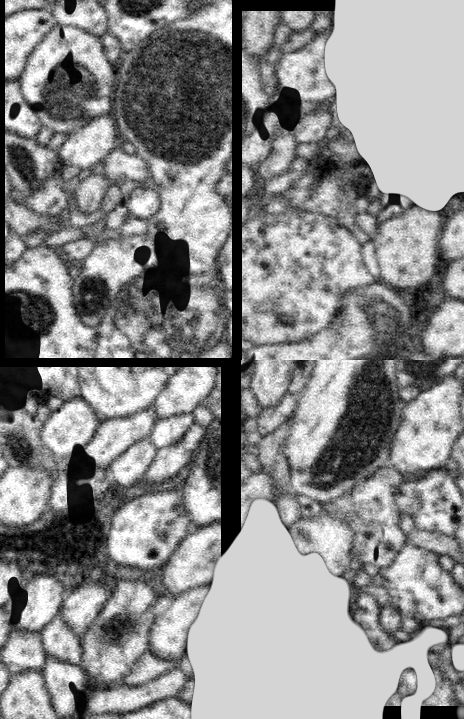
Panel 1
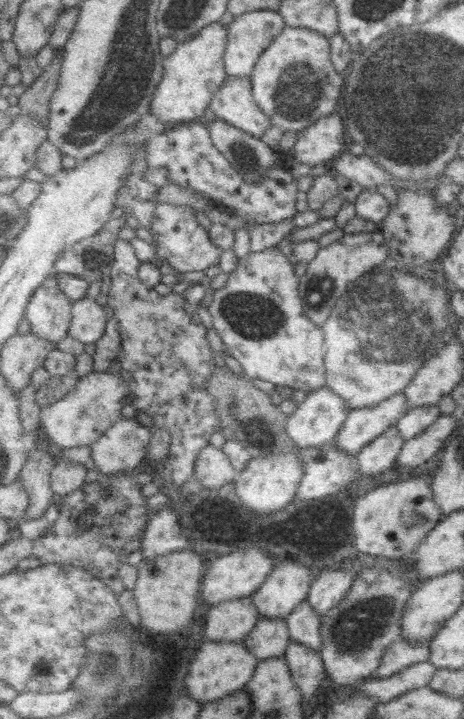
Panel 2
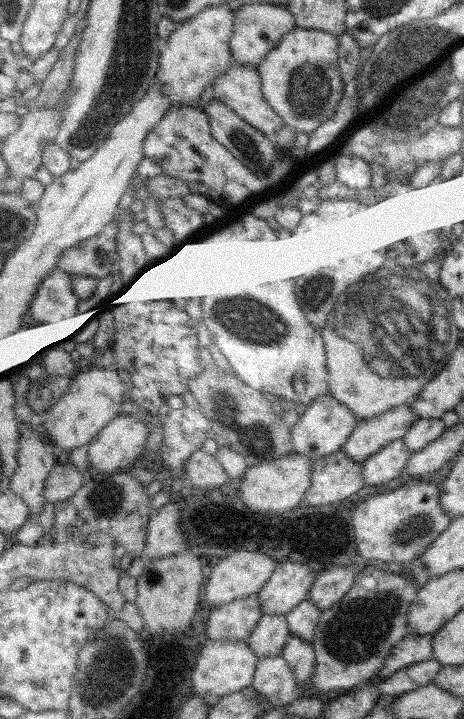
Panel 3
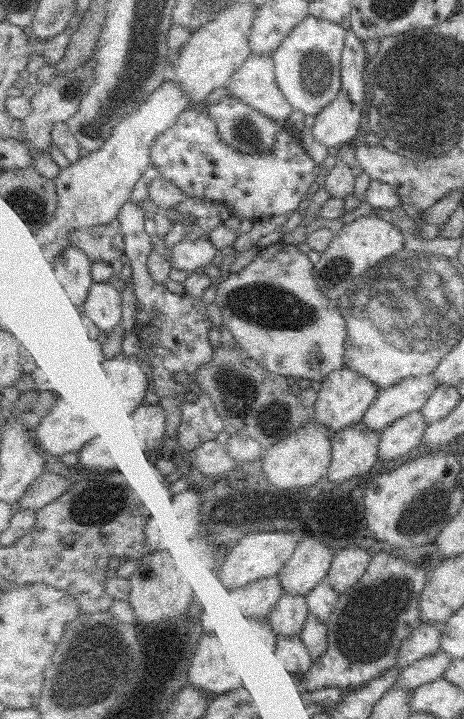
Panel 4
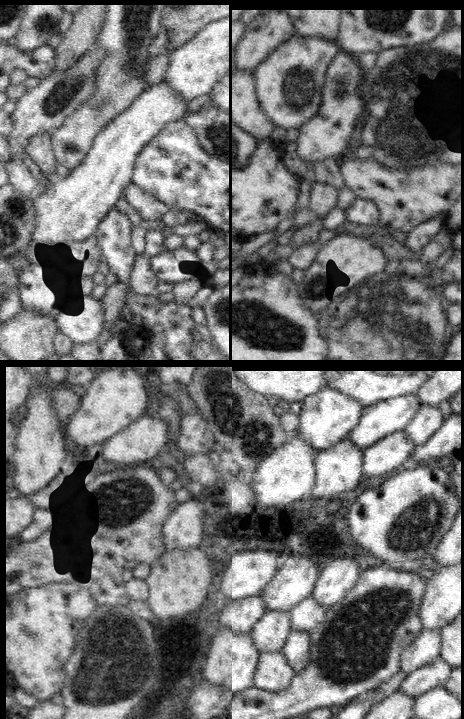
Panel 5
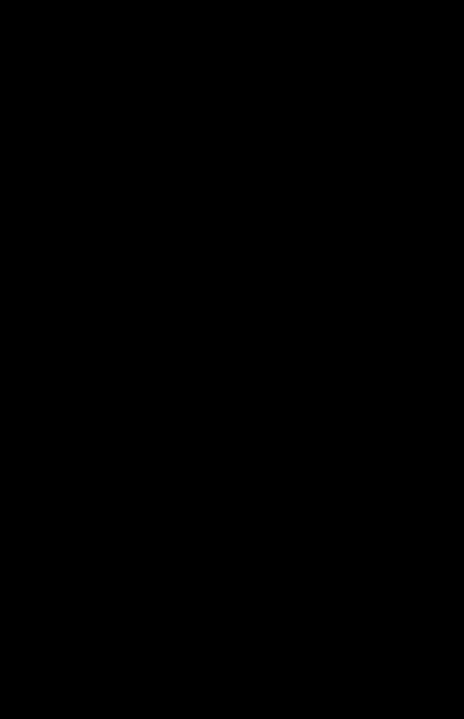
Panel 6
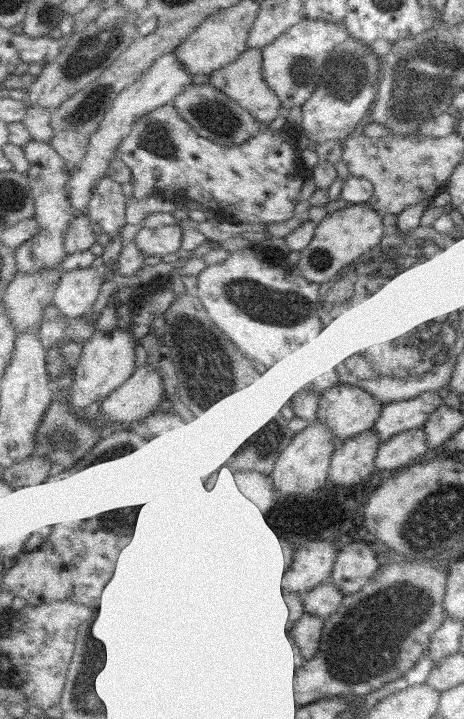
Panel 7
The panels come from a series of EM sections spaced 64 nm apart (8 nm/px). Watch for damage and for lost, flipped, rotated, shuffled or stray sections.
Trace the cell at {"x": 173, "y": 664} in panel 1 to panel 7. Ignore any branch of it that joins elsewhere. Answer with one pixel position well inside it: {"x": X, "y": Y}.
{"x": 447, "y": 641}

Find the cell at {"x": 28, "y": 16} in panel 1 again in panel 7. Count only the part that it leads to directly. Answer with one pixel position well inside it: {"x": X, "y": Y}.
{"x": 281, "y": 11}

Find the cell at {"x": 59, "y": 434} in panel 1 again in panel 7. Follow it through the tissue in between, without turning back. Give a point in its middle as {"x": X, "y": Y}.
{"x": 349, "y": 410}

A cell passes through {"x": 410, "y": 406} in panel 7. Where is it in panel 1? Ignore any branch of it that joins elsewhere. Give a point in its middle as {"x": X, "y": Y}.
{"x": 115, "y": 436}

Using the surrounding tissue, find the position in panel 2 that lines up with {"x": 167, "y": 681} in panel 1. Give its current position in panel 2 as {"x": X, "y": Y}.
{"x": 411, "y": 674}

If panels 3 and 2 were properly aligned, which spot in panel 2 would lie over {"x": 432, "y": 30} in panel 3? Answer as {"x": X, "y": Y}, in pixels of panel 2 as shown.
{"x": 428, "y": 36}

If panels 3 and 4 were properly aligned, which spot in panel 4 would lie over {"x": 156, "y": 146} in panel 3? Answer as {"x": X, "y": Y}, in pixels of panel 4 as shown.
{"x": 165, "y": 152}

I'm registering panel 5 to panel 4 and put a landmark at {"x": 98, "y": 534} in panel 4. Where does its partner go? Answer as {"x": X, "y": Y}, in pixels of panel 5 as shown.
{"x": 117, "y": 532}

